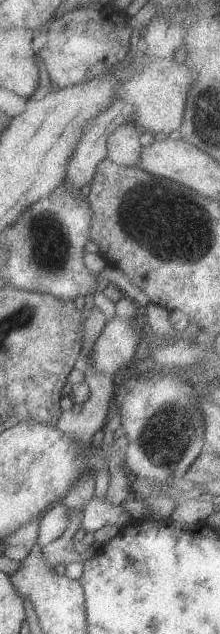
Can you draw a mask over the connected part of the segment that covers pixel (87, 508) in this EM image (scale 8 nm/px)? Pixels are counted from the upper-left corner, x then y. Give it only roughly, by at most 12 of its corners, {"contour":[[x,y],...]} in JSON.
{"contour":[[96,495],[84,505],[82,529],[96,533],[106,525],[133,522],[122,504]]}

